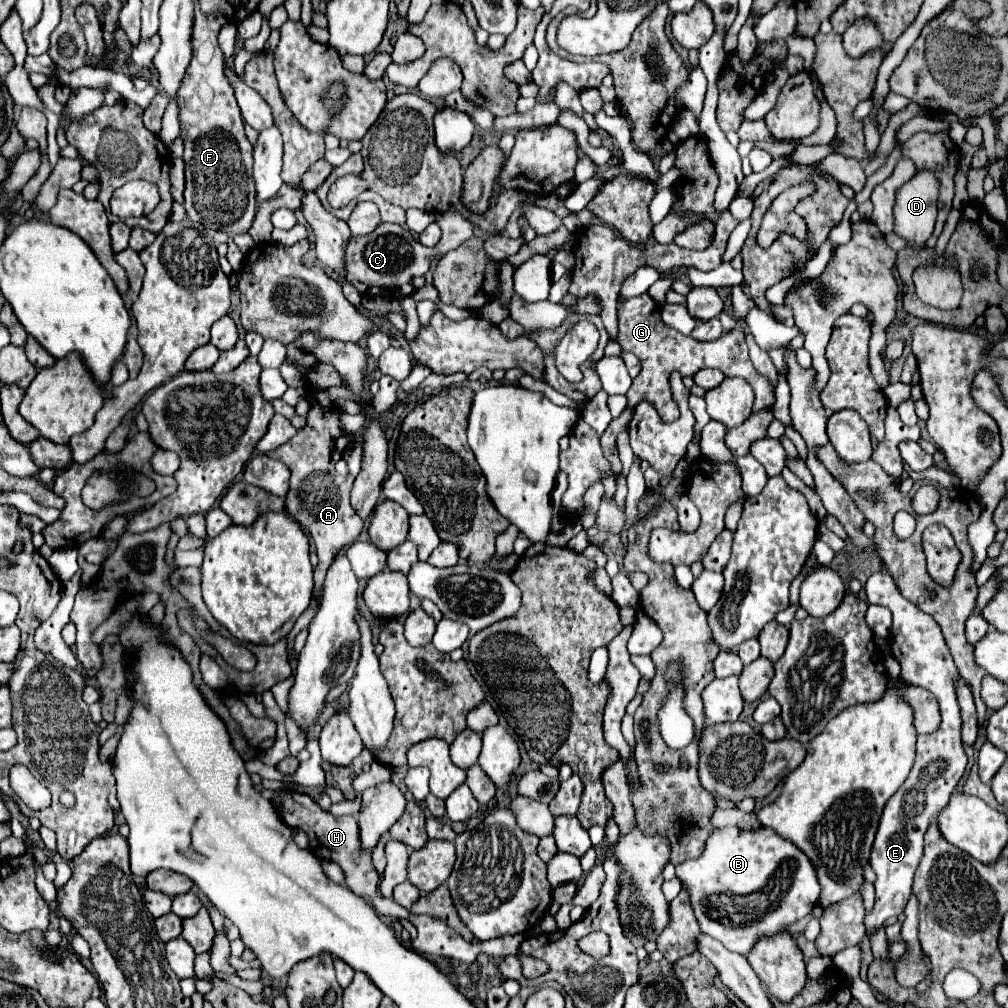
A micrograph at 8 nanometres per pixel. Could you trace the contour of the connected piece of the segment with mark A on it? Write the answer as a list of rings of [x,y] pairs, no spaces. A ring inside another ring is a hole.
[[[311,400],[311,408],[307,414],[307,424],[293,436],[287,444],[279,446],[275,452],[269,452],[271,458],[281,460],[291,470],[291,486],[285,496],[285,510],[295,516],[295,520],[313,536],[319,556],[319,568],[314,571],[313,598],[310,606],[317,604],[316,597],[319,594],[319,586],[323,584],[325,572],[335,560],[335,556],[355,542],[355,538],[361,534],[363,520],[355,514],[355,510],[349,504],[349,492],[353,486],[353,476],[339,476],[335,472],[335,464],[343,452],[355,442],[357,434],[349,434],[341,426],[341,406],[331,402],[329,406],[321,406],[317,400]]]

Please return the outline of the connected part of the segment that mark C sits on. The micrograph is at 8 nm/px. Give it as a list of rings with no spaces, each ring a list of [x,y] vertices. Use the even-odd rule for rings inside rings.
[[[445,212],[437,216],[437,224],[443,230],[443,236],[439,240],[437,246],[433,248],[423,248],[415,242],[415,236],[405,230],[399,224],[385,224],[381,222],[379,228],[367,236],[355,236],[349,240],[347,252],[345,252],[345,268],[347,268],[347,276],[345,280],[349,284],[353,284],[359,294],[367,296],[367,298],[405,298],[411,296],[415,292],[413,288],[413,278],[415,276],[425,276],[425,272],[429,270],[429,264],[441,256],[445,256],[447,252],[455,250],[461,242],[465,242],[467,238],[473,236],[473,224],[469,224],[461,214],[457,212]]]

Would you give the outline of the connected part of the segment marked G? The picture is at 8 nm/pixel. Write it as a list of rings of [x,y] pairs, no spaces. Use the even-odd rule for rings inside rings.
[[[643,294],[637,300],[627,300],[619,306],[619,340],[617,342],[625,352],[631,352],[641,360],[641,374],[633,380],[633,384],[627,392],[629,408],[635,408],[641,400],[653,402],[655,408],[659,408],[659,414],[663,414],[663,418],[677,420],[680,412],[677,410],[677,404],[673,402],[670,390],[671,372],[677,370],[677,372],[689,376],[689,374],[699,372],[701,368],[719,368],[727,378],[743,378],[745,382],[749,382],[755,392],[753,412],[771,408],[771,404],[775,402],[773,388],[767,382],[767,378],[757,374],[757,370],[753,368],[749,354],[747,354],[745,334],[741,328],[735,328],[729,334],[723,334],[715,342],[699,342],[691,336],[683,336],[683,334],[675,332],[673,328],[667,328],[661,320],[659,310],[661,310],[659,304],[649,294]]]

